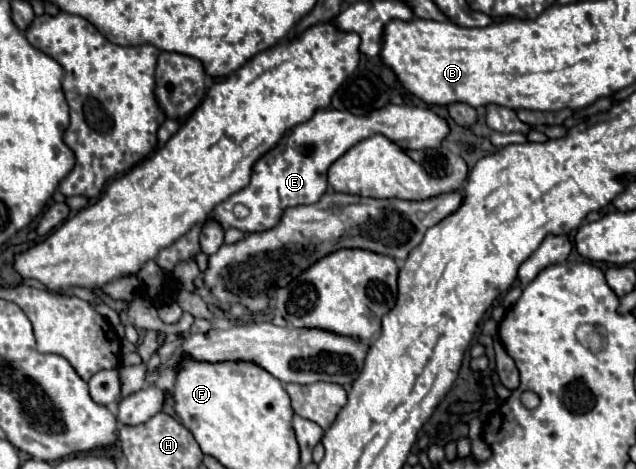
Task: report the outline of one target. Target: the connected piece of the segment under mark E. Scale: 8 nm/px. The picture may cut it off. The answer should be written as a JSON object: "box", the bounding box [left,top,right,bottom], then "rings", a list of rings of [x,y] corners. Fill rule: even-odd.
{"box":[208,106,450,234],"rings":[[[388,106],[382,110],[372,110],[368,116],[354,116],[340,110],[318,110],[308,122],[294,126],[270,152],[266,152],[252,170],[252,180],[246,188],[232,194],[228,200],[220,202],[208,220],[216,220],[224,230],[238,228],[244,234],[264,232],[274,228],[284,208],[300,204],[316,204],[328,188],[326,172],[334,160],[338,160],[346,150],[356,142],[384,134],[404,150],[422,150],[422,148],[440,148],[444,138],[450,134],[448,122],[432,112],[430,108],[418,106]],[[244,204],[250,214],[246,218],[234,216],[234,206]]]}

